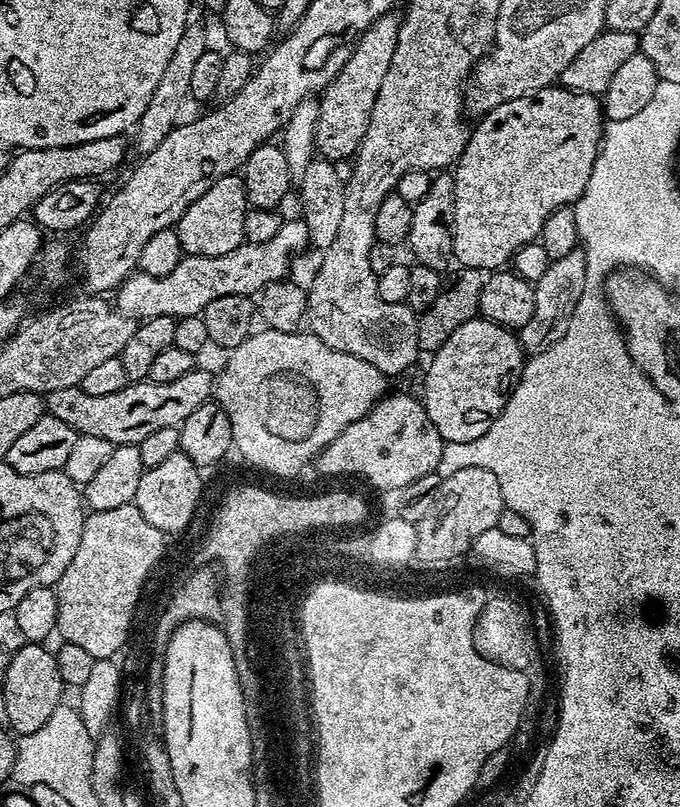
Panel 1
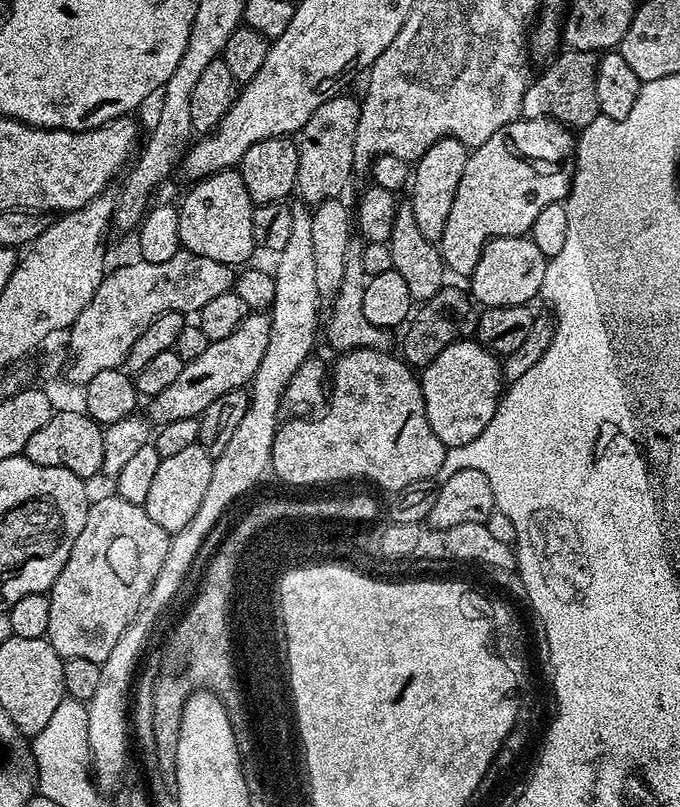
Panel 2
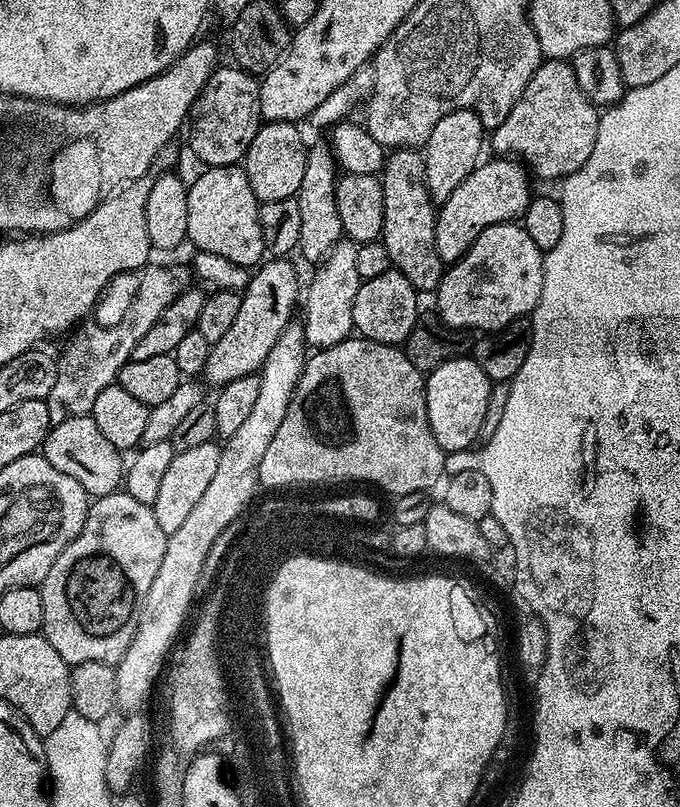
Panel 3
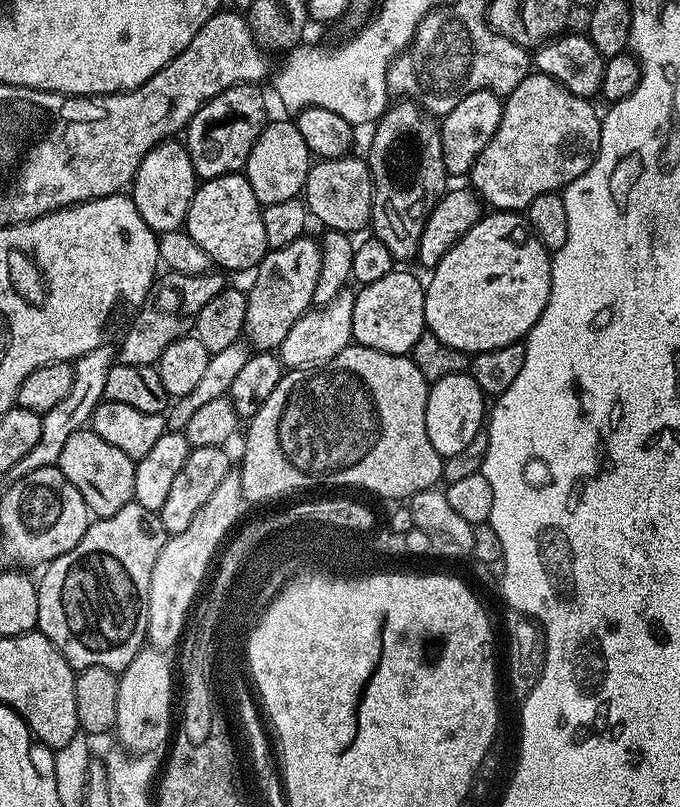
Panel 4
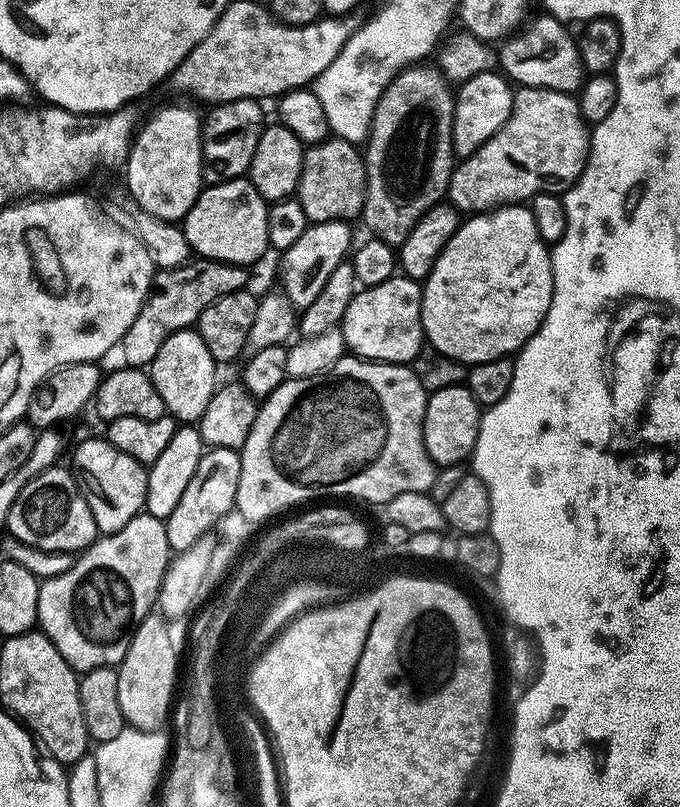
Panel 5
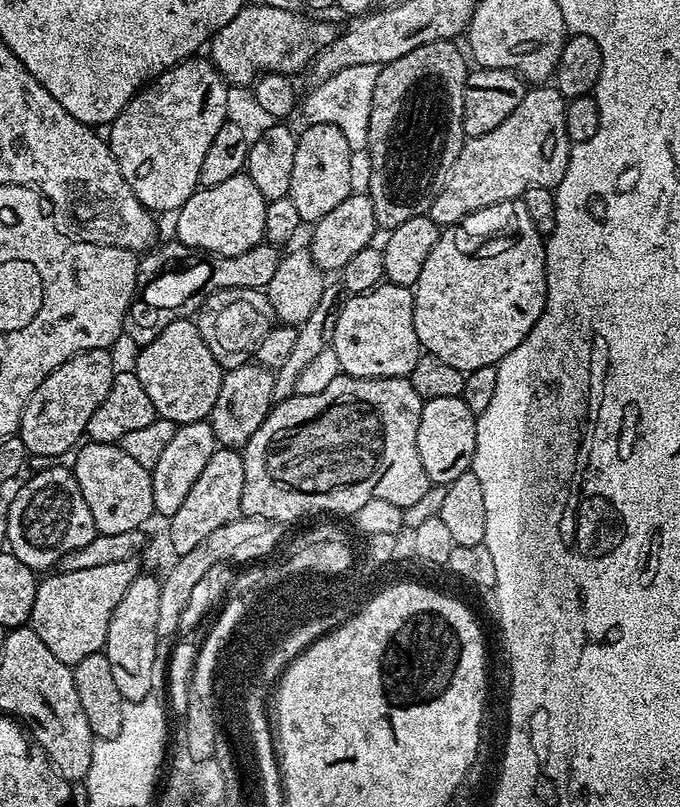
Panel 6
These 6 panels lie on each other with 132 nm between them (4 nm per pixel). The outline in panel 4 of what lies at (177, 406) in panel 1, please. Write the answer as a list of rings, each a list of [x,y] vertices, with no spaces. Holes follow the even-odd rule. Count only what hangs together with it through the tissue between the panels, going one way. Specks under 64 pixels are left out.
[[[305,234],[299,236],[294,242],[290,242],[290,246],[282,246],[281,248],[274,248],[267,252],[262,257],[259,264],[254,269],[256,277],[252,280],[252,289],[247,289],[246,295],[248,298],[248,305],[246,306],[246,322],[244,323],[244,336],[247,343],[251,345],[257,352],[270,352],[279,349],[281,342],[286,338],[286,334],[290,334],[290,326],[294,326],[294,322],[298,322],[298,318],[302,318],[305,312],[313,307],[312,299],[314,298],[314,285],[318,282],[318,269],[322,266],[322,254],[320,253],[320,245],[315,239],[311,240],[311,235]]]

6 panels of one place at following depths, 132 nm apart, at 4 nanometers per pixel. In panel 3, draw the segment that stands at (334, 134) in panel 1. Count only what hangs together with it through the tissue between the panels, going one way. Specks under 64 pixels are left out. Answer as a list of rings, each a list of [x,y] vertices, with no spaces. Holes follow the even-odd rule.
[[[327,143],[312,144],[306,158],[306,174],[302,174],[302,186],[296,191],[302,227],[298,233],[299,255],[304,255],[312,263],[319,265],[334,250],[334,246],[344,236],[342,218],[338,218],[338,206],[334,202],[336,181],[338,179],[338,165],[332,157],[332,149]]]

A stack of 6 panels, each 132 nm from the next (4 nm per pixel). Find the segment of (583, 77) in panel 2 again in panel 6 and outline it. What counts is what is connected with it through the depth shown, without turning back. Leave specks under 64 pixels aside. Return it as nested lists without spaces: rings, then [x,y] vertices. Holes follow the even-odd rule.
[[[532,86],[527,89],[522,98],[522,102],[518,102],[518,106],[514,106],[514,114],[510,114],[510,118],[506,118],[506,122],[502,122],[498,126],[494,126],[494,130],[490,130],[490,134],[478,134],[471,138],[465,139],[462,150],[458,154],[458,158],[454,158],[454,166],[450,170],[450,174],[446,178],[446,182],[442,186],[442,190],[438,194],[438,198],[434,198],[434,206],[430,206],[427,216],[441,226],[452,226],[448,224],[456,224],[459,220],[464,220],[467,216],[472,216],[475,212],[480,212],[483,208],[492,208],[495,204],[500,204],[503,200],[512,200],[523,197],[527,188],[551,188],[555,189],[556,185],[562,182],[562,178],[568,169],[568,154],[570,151],[570,141],[566,134],[566,114],[564,106],[566,97],[562,95],[555,86]]]

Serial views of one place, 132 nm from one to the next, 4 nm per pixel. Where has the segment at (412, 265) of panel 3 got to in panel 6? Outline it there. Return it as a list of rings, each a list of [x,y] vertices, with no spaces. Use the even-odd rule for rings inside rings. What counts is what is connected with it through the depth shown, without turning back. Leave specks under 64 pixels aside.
[[[451,40],[426,42],[418,46],[418,50],[410,50],[410,54],[402,54],[402,58],[379,69],[374,82],[366,145],[368,156],[372,159],[372,173],[368,176],[366,192],[372,197],[376,223],[381,229],[391,230],[402,226],[402,222],[410,222],[410,218],[427,214],[454,166],[454,158],[458,158],[462,150],[466,139],[462,126],[464,83],[470,64],[465,53],[460,53],[456,46]]]

